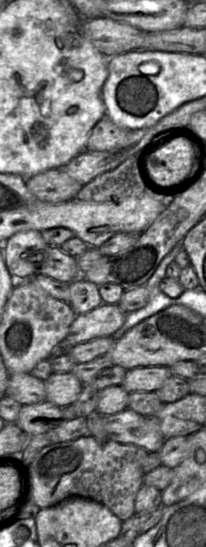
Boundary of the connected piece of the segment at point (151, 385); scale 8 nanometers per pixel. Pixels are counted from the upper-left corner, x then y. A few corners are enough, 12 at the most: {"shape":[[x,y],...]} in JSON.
{"shape":[[169,367],[127,370],[121,386],[128,392],[152,392],[173,374]]}

